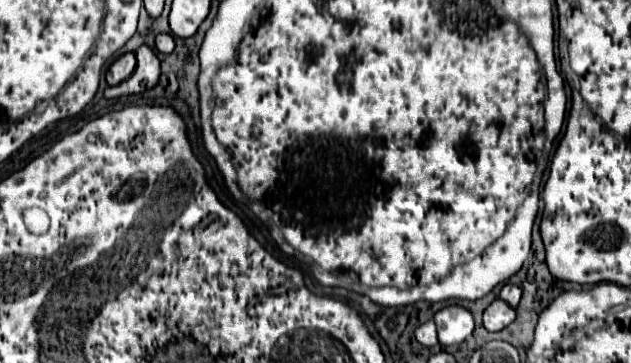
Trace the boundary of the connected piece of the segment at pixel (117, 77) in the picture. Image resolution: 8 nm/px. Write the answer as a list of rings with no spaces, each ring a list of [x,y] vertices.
[[[126,53],[126,55],[122,55],[120,59],[116,59],[116,61],[108,67],[108,71],[106,71],[106,81],[108,81],[108,85],[112,87],[112,85],[120,85],[122,81],[126,81],[126,79],[134,73],[134,67],[136,67],[136,57],[134,57],[134,53]]]

